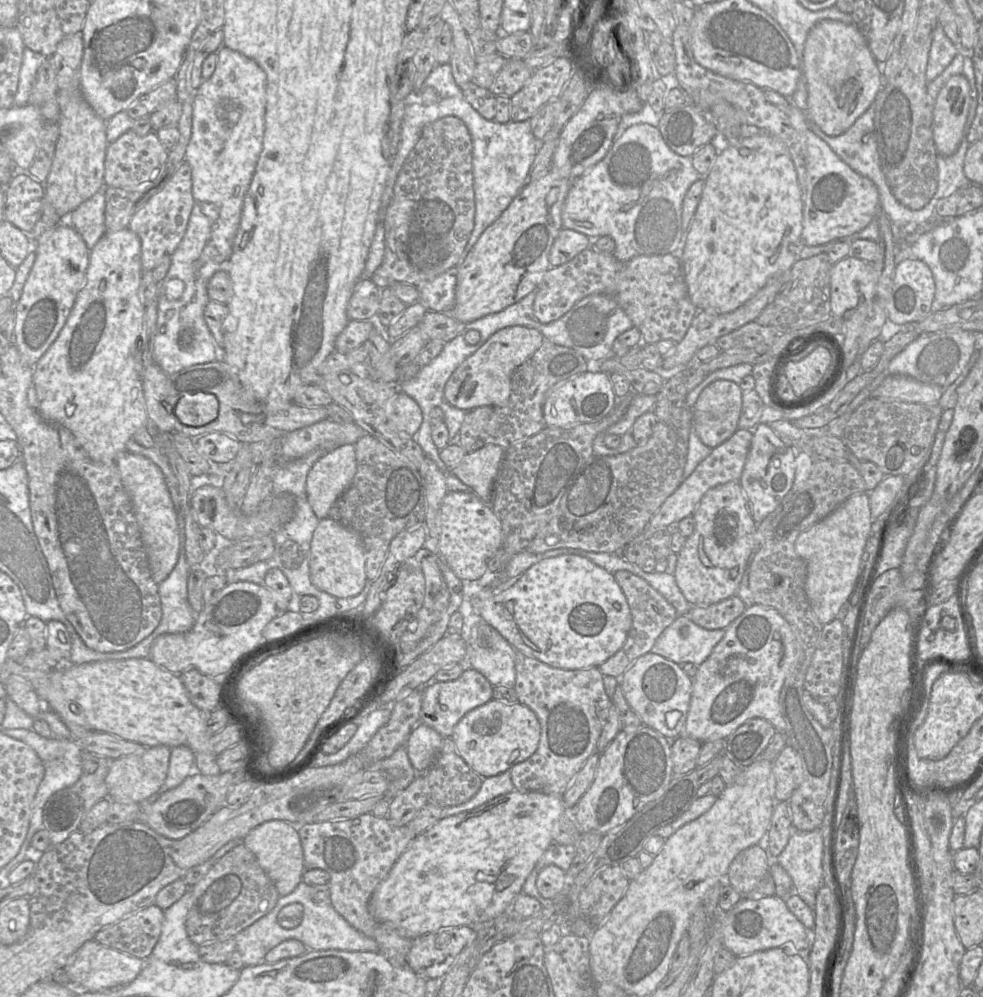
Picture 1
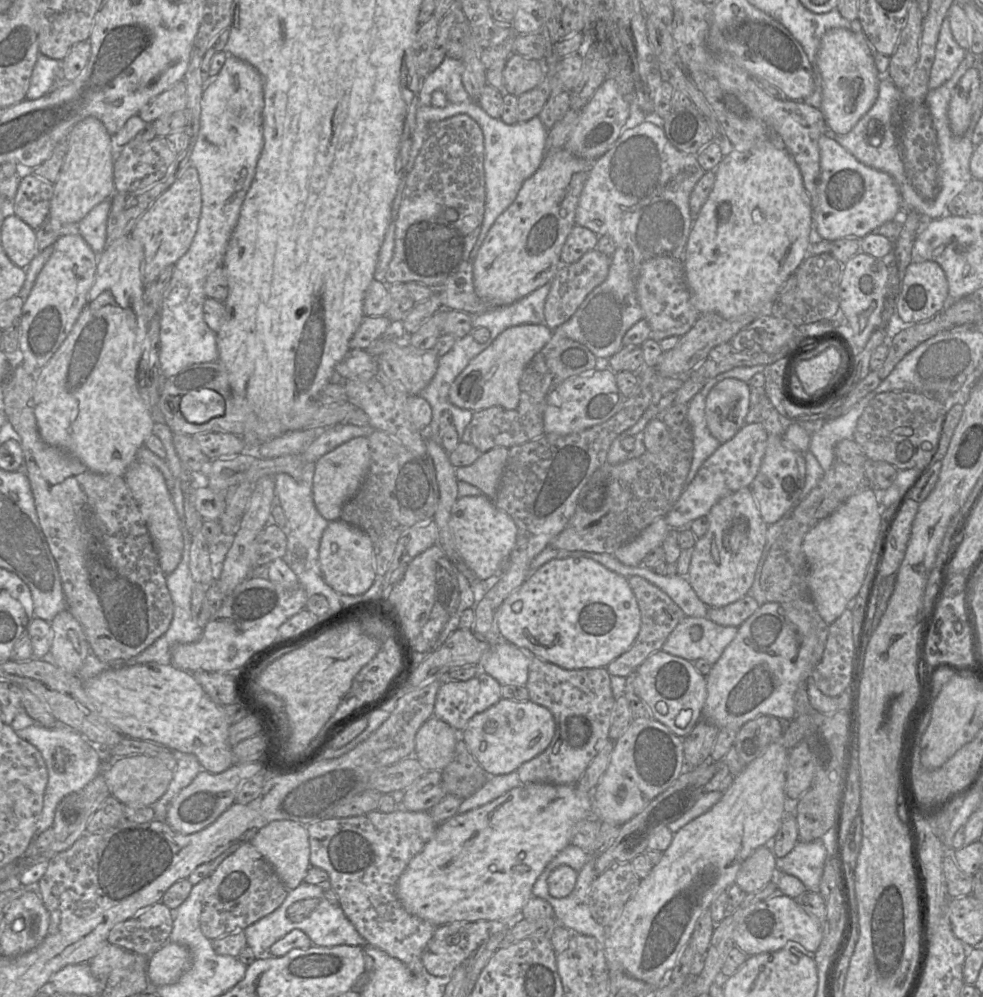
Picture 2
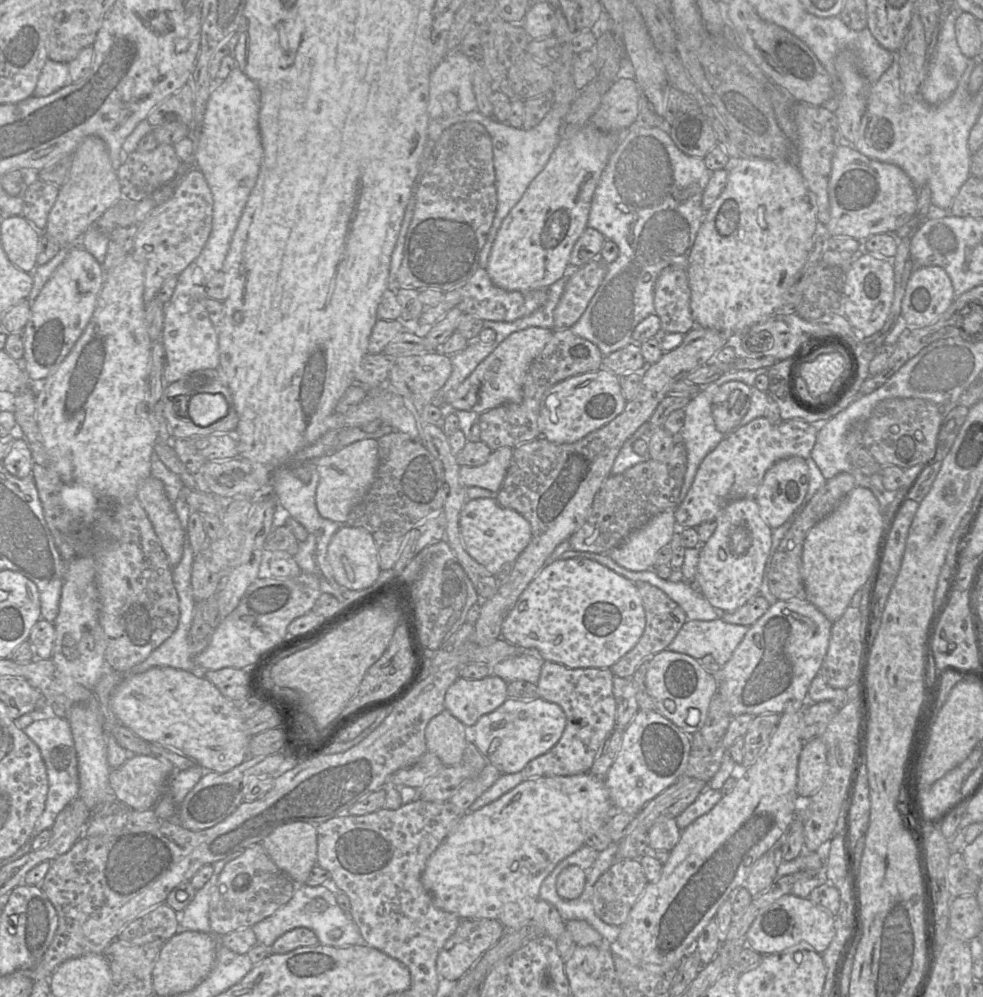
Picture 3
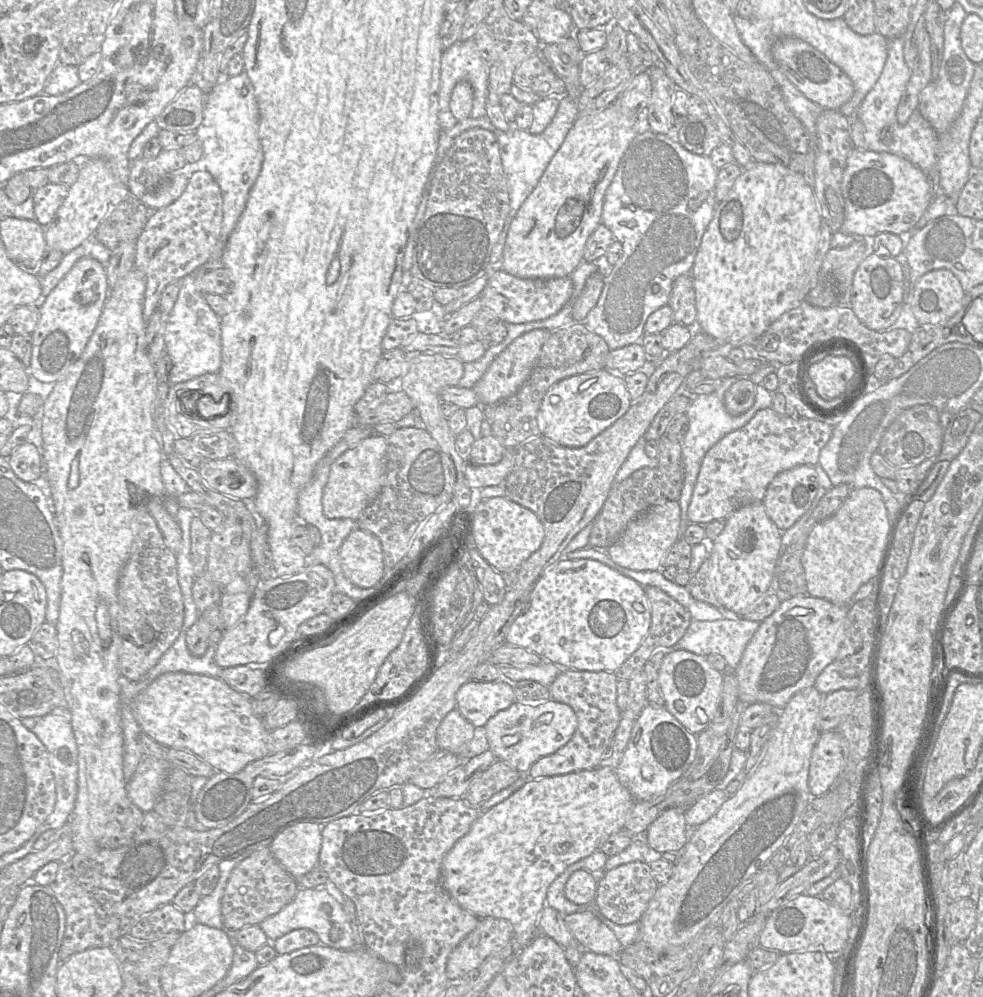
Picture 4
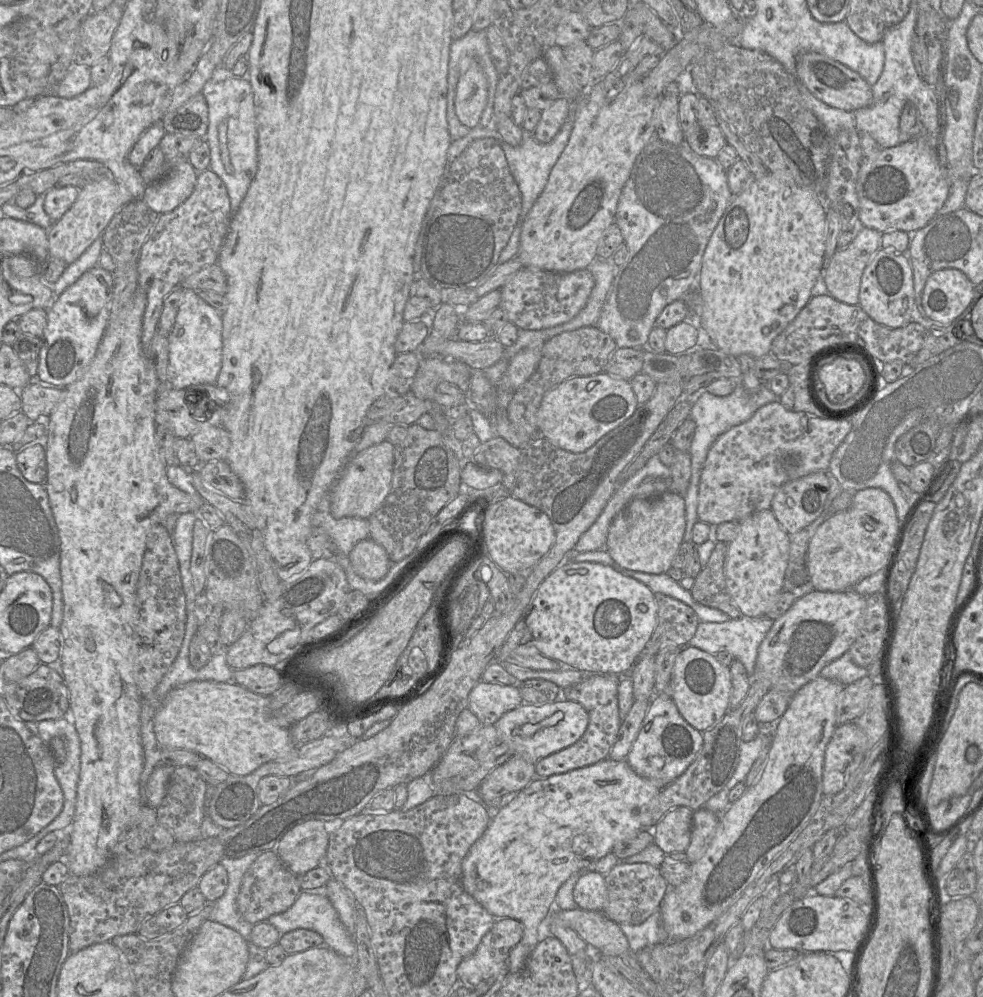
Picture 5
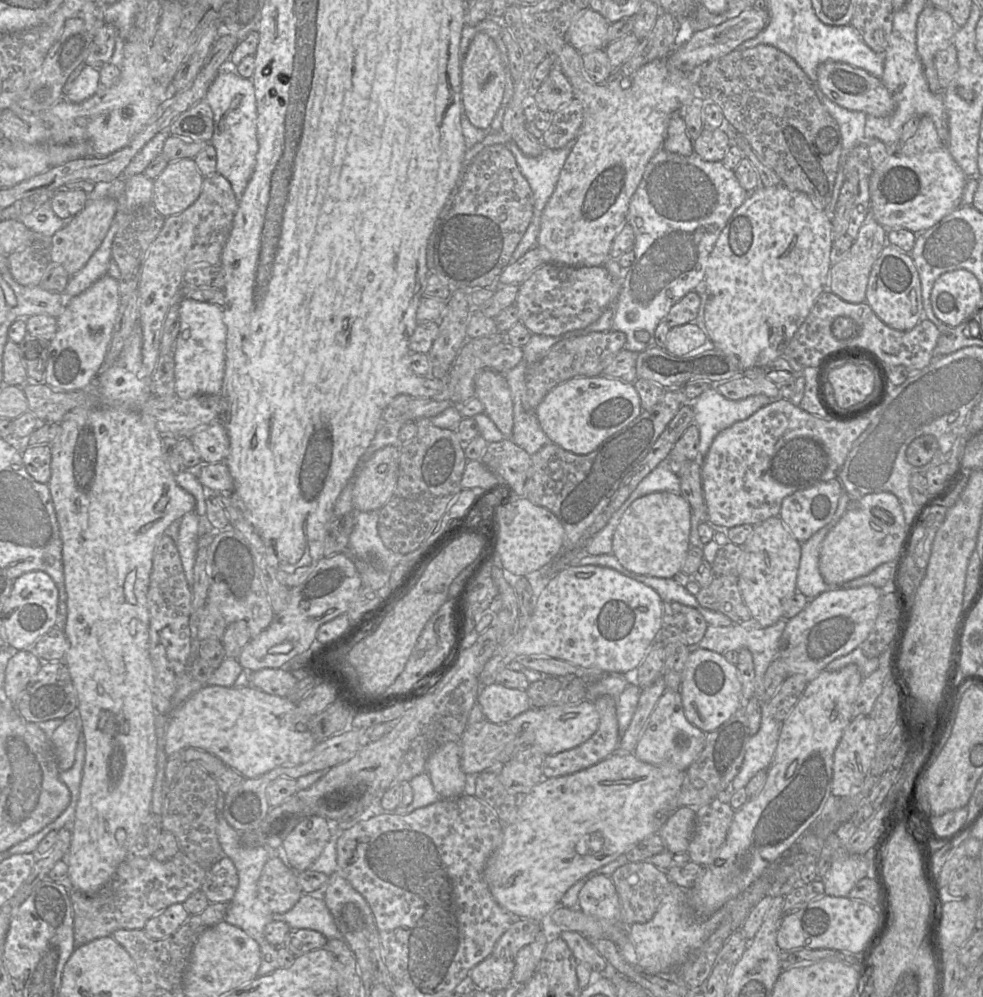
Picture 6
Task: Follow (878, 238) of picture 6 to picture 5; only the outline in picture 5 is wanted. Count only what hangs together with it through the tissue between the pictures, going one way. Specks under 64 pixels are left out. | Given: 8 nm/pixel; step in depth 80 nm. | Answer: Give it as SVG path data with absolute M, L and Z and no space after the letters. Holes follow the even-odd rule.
M863 226L846 248L837 249L823 272L829 295L848 305L859 304L863 271L881 249L881 241L881 232Z

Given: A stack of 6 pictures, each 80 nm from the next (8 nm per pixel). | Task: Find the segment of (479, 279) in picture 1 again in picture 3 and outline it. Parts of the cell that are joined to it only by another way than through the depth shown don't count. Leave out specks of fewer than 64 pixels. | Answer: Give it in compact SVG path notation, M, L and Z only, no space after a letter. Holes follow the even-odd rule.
M588 122L570 137L563 138L543 170L530 182L518 203L503 219L492 243L485 270L492 282L508 291L548 288L578 267L570 267L574 244L588 226L593 195L610 155L620 143L620 135L607 134Z

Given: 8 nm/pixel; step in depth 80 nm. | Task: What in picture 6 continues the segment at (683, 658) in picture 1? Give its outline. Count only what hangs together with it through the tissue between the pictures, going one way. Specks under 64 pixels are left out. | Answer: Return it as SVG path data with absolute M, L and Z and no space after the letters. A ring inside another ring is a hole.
M781 618L778 622L771 626L763 627L757 621L751 619L747 622L736 624L732 623L727 627L719 627L708 625L704 637L695 646L690 647L690 651L694 649L707 649L719 654L723 654L725 651L737 650L747 648L753 658L754 670L755 670L755 696L759 699L761 694L762 683L764 675L779 653L779 642L781 640L783 631L786 627L788 620Z

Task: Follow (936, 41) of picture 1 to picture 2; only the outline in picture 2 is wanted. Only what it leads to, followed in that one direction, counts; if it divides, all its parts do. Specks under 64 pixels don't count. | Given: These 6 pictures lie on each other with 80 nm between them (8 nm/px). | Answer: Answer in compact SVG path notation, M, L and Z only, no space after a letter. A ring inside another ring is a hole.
M944 20L941 24L935 46L928 89L936 89L948 81L960 65L963 56L964 53L955 46L952 40L949 20Z

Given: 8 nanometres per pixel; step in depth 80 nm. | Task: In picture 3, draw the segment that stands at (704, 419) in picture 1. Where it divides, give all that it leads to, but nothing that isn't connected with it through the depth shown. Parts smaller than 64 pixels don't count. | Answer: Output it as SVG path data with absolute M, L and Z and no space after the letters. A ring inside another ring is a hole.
M740 381L722 385L712 399L712 416L719 432L728 435L740 424L751 405L751 387Z

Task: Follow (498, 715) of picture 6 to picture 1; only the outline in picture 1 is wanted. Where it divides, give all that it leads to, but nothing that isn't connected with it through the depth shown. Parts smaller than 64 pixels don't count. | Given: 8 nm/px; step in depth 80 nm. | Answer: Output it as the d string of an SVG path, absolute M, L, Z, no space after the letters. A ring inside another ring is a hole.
M466 667L462 675L449 682L434 682L423 687L420 723L437 731L443 738L451 738L455 726L471 710L492 699L493 686L478 671Z

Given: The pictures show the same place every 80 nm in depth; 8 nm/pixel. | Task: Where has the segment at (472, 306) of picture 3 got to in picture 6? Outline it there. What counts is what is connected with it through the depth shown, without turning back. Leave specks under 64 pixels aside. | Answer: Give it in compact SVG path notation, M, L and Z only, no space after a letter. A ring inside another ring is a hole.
M547 263L537 268L519 285L515 303L521 322L532 334L560 336L568 331L583 329L597 321L603 312L612 307L620 291L617 279L613 279L604 266L565 266Z

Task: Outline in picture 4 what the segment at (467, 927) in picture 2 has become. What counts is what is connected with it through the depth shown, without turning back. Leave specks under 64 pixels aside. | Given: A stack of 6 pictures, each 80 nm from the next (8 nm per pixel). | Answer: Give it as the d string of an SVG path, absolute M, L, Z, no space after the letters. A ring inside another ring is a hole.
M480 919L476 928L468 934L449 955L446 964L446 975L449 980L460 979L478 969L492 953L502 949L514 936L511 923L505 919Z

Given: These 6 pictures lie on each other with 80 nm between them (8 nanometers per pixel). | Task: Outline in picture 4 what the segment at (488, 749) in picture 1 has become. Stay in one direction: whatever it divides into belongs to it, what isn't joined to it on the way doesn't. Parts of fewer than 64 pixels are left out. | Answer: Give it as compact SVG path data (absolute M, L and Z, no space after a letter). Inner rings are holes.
M552 699L540 703L514 702L506 710L498 712L484 726L489 750L498 760L526 774L529 768L540 758L556 752L572 738L577 728L577 717L573 709ZM545 713L550 713L552 719L548 724L535 727L535 722Z

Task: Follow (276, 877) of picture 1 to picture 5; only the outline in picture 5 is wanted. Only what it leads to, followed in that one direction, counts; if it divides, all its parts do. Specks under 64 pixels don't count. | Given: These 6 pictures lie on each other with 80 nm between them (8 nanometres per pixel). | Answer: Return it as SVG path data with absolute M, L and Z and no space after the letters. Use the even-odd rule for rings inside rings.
M307 820L288 830L275 846L282 863L296 876L316 868L326 856L329 834L322 820Z

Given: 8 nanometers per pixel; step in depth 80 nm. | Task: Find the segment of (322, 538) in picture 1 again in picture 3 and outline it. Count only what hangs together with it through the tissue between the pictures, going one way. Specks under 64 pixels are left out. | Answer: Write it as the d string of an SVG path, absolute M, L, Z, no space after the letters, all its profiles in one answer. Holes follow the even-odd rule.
M341 526L330 541L327 555L336 582L350 590L359 591L370 587L381 572L374 538L363 528Z

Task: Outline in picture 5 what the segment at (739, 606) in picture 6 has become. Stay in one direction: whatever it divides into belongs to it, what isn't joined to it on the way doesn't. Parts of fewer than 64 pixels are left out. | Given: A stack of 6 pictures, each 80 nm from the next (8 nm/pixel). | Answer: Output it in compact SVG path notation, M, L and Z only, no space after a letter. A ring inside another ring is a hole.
M729 543L716 544L708 562L694 578L694 585L689 592L699 604L720 610L735 619L742 614L726 586L724 566L728 547Z

